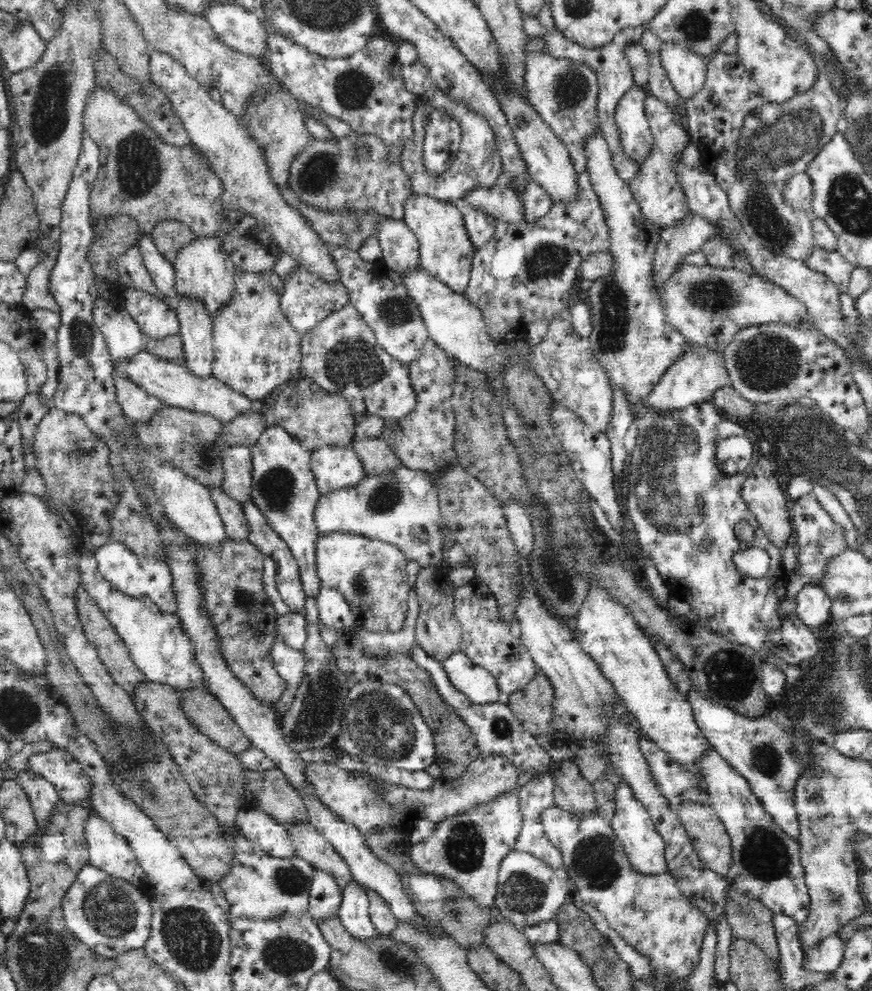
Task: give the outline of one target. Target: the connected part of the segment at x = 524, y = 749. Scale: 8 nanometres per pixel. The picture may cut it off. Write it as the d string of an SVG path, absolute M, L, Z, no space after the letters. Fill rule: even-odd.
M412 648L409 657L430 675L438 694L454 709L454 712L463 720L470 729L471 734L477 742L480 754L501 754L506 760L511 760L518 769L520 775L526 774L528 770L542 770L551 768L553 761L550 754L536 741L535 734L528 732L514 716L513 710L498 700L490 704L474 704L463 692L460 692L451 682L443 664L434 660L424 649Z

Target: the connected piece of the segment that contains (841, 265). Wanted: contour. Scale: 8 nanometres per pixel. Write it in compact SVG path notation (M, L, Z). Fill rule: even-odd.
M816 245L805 263L808 268L827 276L838 287L840 293L848 293L850 278L855 266L850 264L837 250L828 252Z

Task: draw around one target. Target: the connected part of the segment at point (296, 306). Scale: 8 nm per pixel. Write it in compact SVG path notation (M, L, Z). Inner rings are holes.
M300 264L296 265L295 269L282 279L284 288L281 296L281 309L290 324L300 334L312 330L328 315L340 310L349 303L349 296L342 281L334 284L330 283L330 281L324 281L322 277L318 277L318 273L306 269Z

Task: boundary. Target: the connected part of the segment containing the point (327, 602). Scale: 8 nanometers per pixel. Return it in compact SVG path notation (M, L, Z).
M322 587L315 599L319 622L328 630L350 630L355 624L352 609L339 590Z

